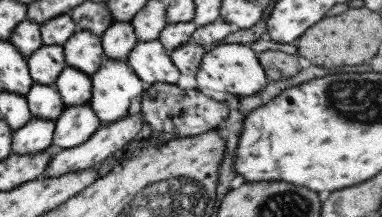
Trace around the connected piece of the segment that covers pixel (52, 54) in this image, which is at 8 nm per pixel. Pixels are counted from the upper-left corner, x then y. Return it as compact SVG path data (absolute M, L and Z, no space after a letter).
M42 45L25 57L25 62L31 80L40 85L52 85L66 66L60 45Z

